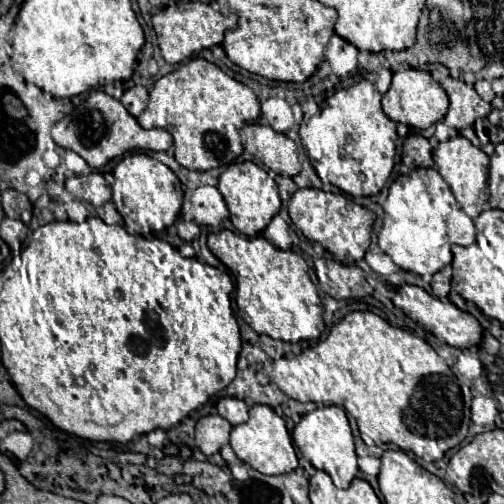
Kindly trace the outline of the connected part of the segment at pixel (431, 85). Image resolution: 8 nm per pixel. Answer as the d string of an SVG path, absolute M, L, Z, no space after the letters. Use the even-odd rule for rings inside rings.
M404 68L394 72L390 90L382 96L382 108L390 120L422 130L444 118L444 114L448 112L448 96L444 88L428 72Z

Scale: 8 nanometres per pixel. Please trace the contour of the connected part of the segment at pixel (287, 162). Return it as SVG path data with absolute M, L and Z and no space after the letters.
M252 122L240 130L240 136L244 150L262 160L262 164L276 174L296 176L300 172L296 144L286 134L276 134L270 126Z

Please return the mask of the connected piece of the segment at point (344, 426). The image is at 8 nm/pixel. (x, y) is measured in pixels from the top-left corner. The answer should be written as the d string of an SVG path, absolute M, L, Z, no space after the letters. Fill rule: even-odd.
M322 406L304 414L292 432L292 440L298 446L300 454L318 470L330 474L332 482L338 488L348 488L350 482L358 476L358 456L354 450L354 436L348 424L348 416L344 408L338 406Z

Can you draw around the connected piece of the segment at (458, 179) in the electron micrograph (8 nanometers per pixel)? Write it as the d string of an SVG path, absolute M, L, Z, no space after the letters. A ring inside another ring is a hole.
M454 136L454 138L438 144L438 148L434 150L434 162L436 162L436 170L448 182L448 186L450 186L454 198L458 200L458 204L462 206L462 210L470 218L476 218L484 210L484 204L488 202L488 196L490 196L490 192L488 192L490 158L480 148L472 146L472 142L466 140L464 136Z

